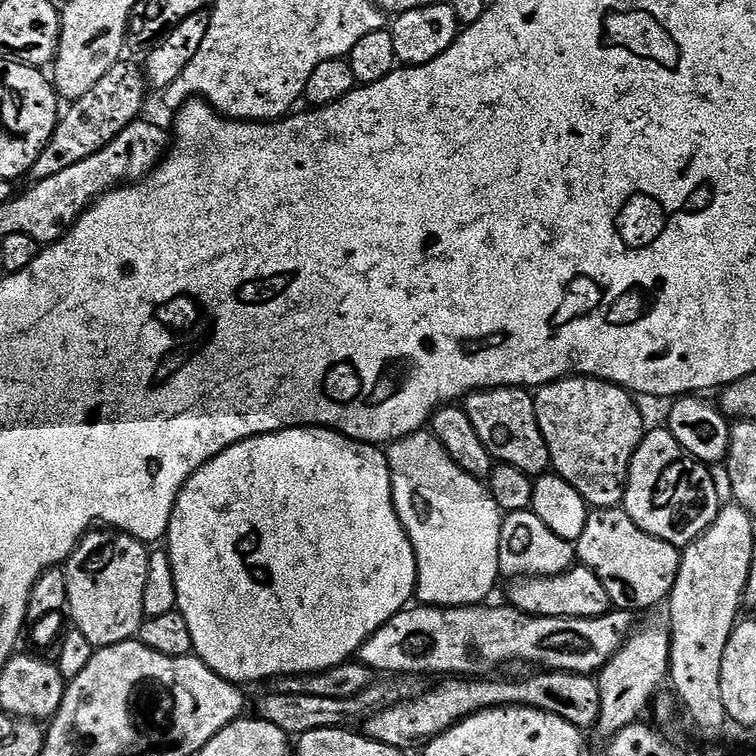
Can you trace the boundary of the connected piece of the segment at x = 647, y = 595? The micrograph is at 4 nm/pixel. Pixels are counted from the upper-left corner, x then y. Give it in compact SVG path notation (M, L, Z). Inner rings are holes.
M623 507L597 508L589 511L586 530L582 530L582 534L574 543L577 561L583 567L589 568L598 578L598 582L602 582L602 586L606 586L606 594L610 594L617 609L639 614L655 604L663 605L672 595L672 587L680 569L681 549L675 548L670 542L662 542L662 538L646 534L646 530L639 528L634 518L630 518L630 514L624 512Z

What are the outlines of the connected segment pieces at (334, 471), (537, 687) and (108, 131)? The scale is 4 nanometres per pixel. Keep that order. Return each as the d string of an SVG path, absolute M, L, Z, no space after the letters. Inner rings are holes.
M311 426L307 428L287 428L281 432L252 436L249 440L243 440L234 446L230 446L226 450L222 450L222 454L218 454L210 462L206 462L206 466L202 466L198 469L186 482L186 486L183 490L180 491L180 499L177 500L174 510L172 511L172 517L170 518L170 526L168 527L166 537L166 551L170 558L170 566L174 570L176 607L186 618L186 626L190 626L193 653L202 662L206 662L206 666L210 666L210 670L214 670L214 674L226 678L232 684L241 686L256 684L259 680L269 680L269 682L272 682L281 676L309 676L311 672L325 672L339 664L349 663L349 661L359 653L360 647L365 644L382 625L386 622L390 622L390 618L394 618L399 612L404 611L405 608L413 603L416 594L416 555L412 549L410 538L406 534L406 530L402 526L402 522L396 513L394 498L392 497L392 471L388 468L387 455L375 444L363 444L357 440L351 440L348 436L344 436L340 432L332 431L331 428L314 428Z
M540 670L537 676L525 680L492 680L496 678L450 678L438 688L432 688L425 696L416 694L411 699L402 699L397 704L381 708L363 721L362 732L374 742L407 750L411 744L433 740L438 734L450 730L468 716L491 708L526 706L534 710L546 710L546 714L558 714L575 728L588 730L600 718L600 686L592 676L549 672Z
M121 58L98 82L94 82L91 90L86 90L82 98L71 101L63 109L62 115L56 122L56 129L48 145L38 154L38 162L34 162L30 176L33 181L54 178L54 174L66 170L66 166L74 166L74 162L82 162L90 158L90 154L98 154L98 150L105 148L126 126L141 119L144 99L150 93L150 85L146 79L143 67L131 64L128 58Z

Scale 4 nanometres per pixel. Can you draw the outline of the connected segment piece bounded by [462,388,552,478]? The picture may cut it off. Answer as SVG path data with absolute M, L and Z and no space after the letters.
M483 388L481 392L472 392L464 397L462 407L466 415L472 417L474 430L477 431L478 438L482 440L482 445L492 456L493 461L501 464L509 464L518 470L522 470L522 474L539 478L549 471L552 459L550 458L550 450L546 446L546 438L542 438L542 430L538 426L538 414L536 411L536 401L533 393L526 388L513 388L507 393L508 400L512 403L512 408L516 412L512 412L509 416L478 416L476 412L492 412L496 408L495 396L498 396L497 389Z

